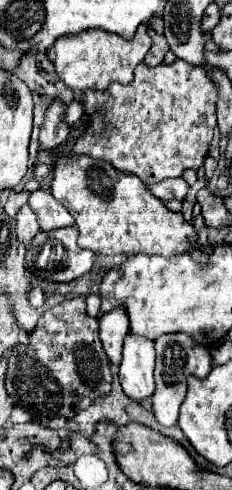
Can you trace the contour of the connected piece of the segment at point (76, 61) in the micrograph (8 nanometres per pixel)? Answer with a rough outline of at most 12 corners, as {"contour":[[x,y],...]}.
{"contour":[[88,31],[54,43],[56,75],[72,91],[130,83],[150,49]]}

